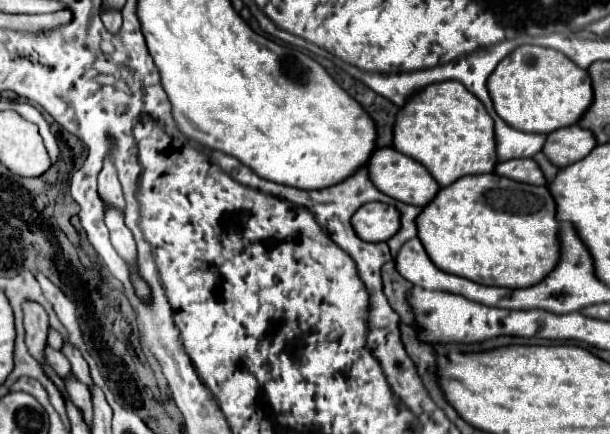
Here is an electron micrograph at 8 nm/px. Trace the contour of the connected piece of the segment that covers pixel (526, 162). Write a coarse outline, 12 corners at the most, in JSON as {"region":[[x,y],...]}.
{"region":[[531,158],[499,162],[495,174],[545,184],[545,174]]}

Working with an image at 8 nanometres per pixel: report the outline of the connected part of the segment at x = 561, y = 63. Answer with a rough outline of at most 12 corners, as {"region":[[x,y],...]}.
{"region":[[519,46],[487,82],[523,132],[573,126],[593,102],[589,72]]}

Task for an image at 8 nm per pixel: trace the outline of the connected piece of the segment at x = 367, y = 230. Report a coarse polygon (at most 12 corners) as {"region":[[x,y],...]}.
{"region":[[369,202],[351,224],[361,240],[385,242],[401,228],[395,206]]}

